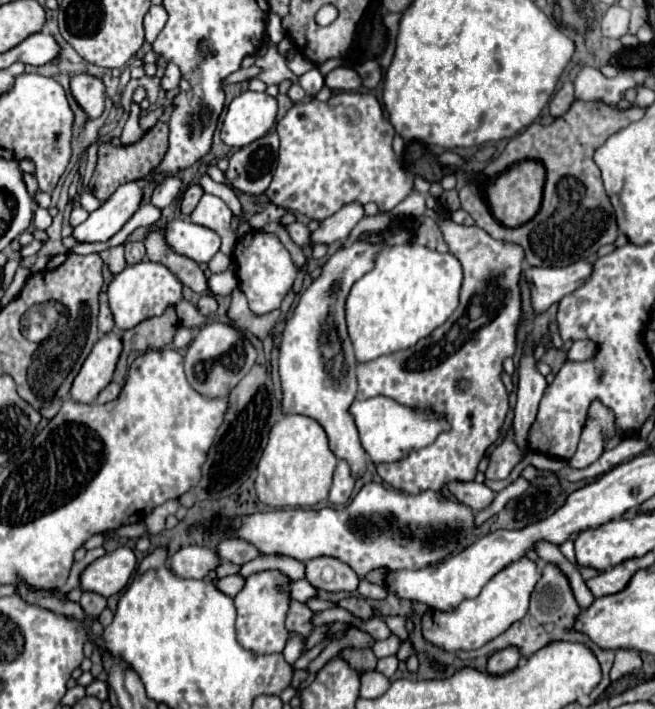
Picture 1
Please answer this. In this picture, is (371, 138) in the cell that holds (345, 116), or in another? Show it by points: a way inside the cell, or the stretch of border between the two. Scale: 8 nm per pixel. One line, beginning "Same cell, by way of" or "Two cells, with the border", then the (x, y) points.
Same cell, by way of (359, 125)

